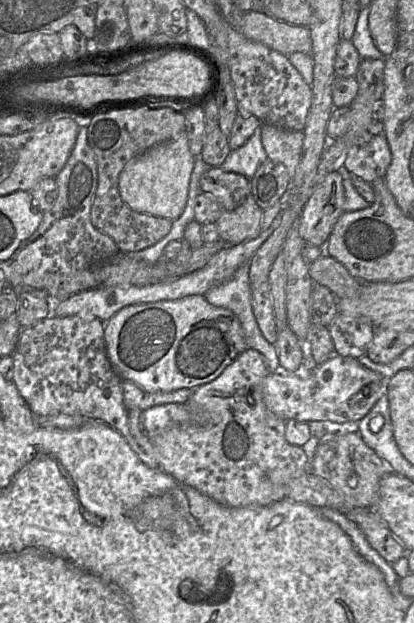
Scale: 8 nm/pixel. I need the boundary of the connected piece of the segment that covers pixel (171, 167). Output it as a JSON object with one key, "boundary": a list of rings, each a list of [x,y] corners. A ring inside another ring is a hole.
{"boundary":[[[184,130],[175,139],[158,143],[125,164],[118,182],[121,199],[136,212],[174,221],[185,209],[194,164]]]}

